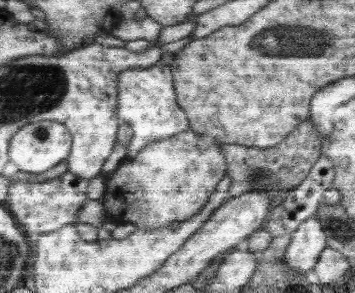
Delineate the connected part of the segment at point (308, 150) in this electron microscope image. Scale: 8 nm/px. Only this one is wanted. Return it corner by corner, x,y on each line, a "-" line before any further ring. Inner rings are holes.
306,119
300,127
286,136
280,144
264,149
243,146
238,144
219,143
222,153
225,154
228,165
227,175
231,177
227,198
244,196
248,192
263,191
272,199
280,193
297,186
309,173
309,169
321,156
321,138
317,126

